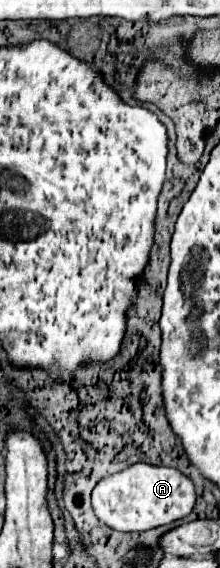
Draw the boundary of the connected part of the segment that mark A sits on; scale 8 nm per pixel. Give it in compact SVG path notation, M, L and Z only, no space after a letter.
M136 462L122 472L102 478L92 490L92 508L100 522L112 530L142 532L162 524L170 524L188 516L194 508L196 490L188 476L170 466L154 466L148 462Z

